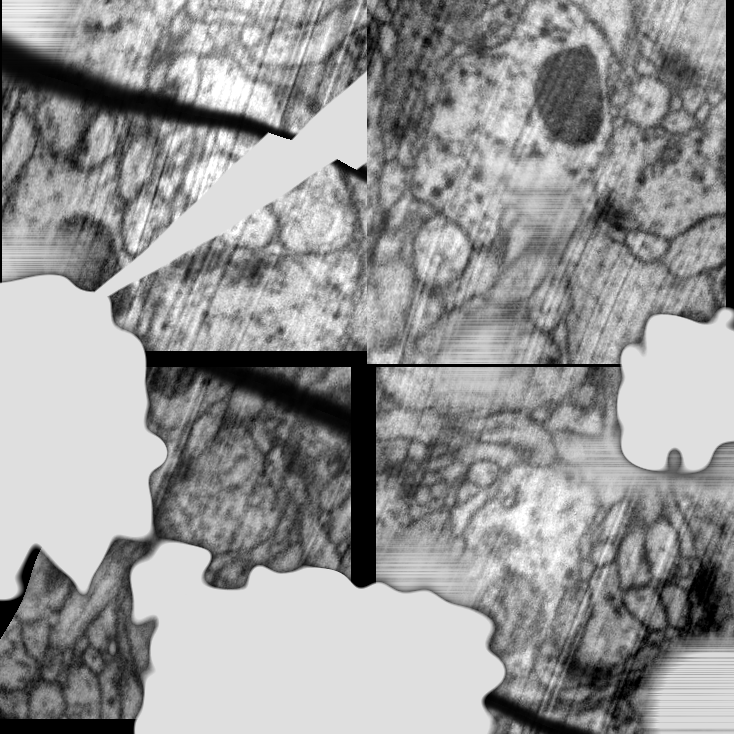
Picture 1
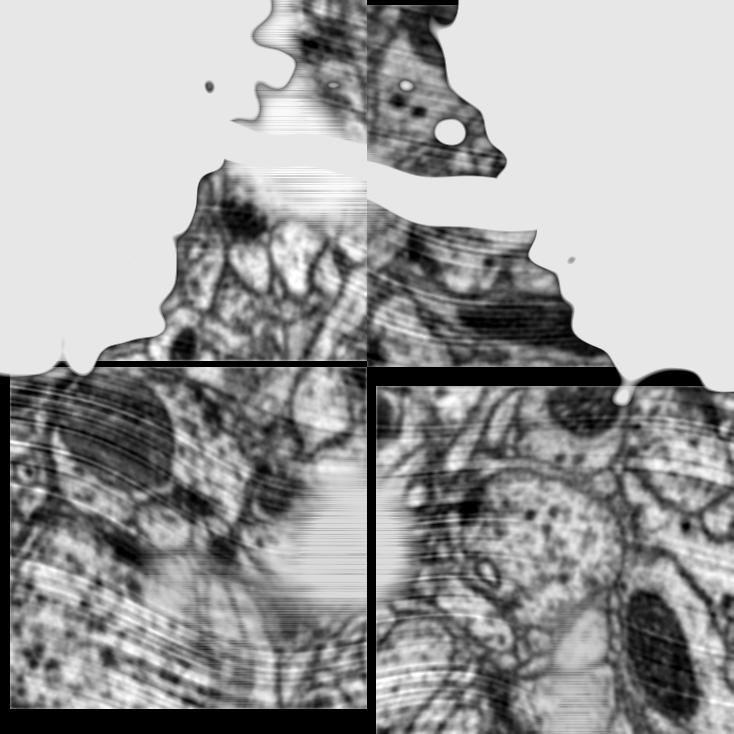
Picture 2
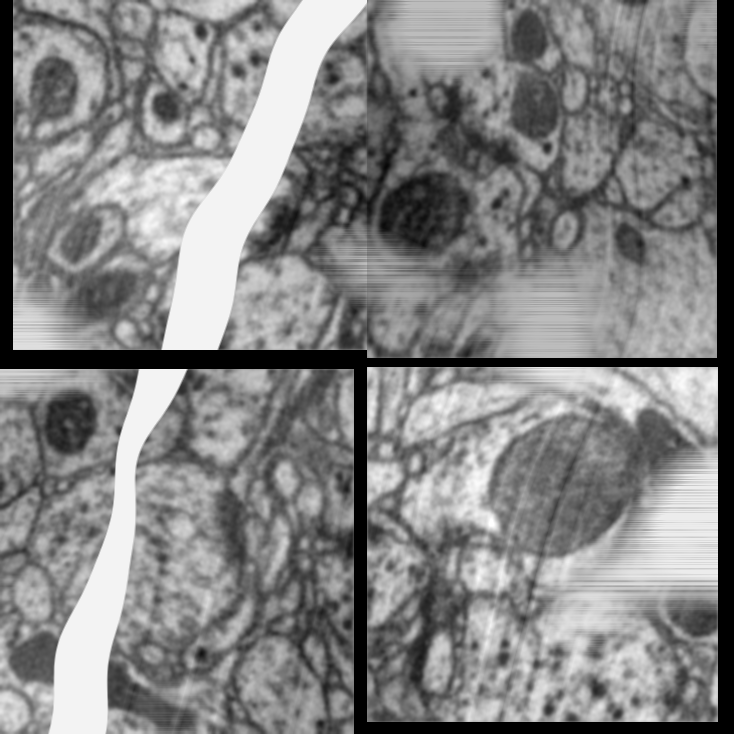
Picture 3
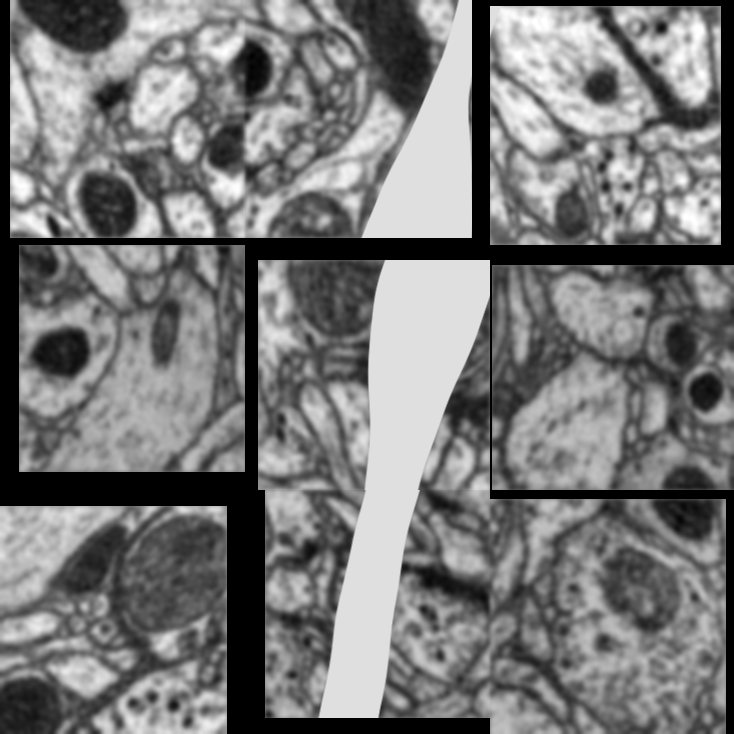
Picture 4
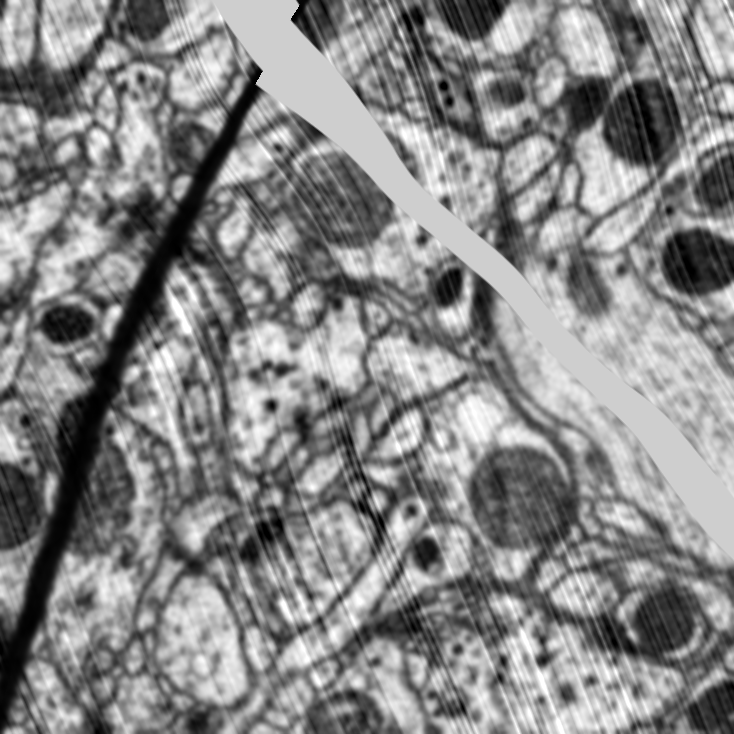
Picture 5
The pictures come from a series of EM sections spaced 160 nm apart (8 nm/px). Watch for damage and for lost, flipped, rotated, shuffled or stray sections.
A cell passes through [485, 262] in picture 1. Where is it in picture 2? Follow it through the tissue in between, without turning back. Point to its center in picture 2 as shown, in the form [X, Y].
[325, 275]

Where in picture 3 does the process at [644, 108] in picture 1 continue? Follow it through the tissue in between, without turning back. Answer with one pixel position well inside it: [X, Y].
[575, 89]

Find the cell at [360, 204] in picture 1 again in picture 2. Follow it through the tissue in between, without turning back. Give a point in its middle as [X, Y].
[16, 447]

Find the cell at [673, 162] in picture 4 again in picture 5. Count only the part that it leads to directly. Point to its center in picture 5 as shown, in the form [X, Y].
[74, 123]

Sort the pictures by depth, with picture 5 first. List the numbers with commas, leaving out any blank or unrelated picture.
5, 4, 3, 2, 1

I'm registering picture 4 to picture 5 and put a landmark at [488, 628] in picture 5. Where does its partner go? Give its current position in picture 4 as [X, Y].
[206, 688]

